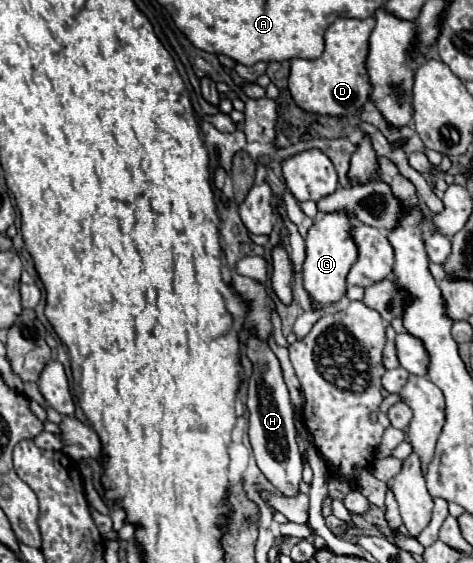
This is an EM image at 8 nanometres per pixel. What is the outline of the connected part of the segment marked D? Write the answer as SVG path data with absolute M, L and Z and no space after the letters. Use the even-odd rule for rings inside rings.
M338 17L324 33L326 49L318 59L292 59L288 89L294 101L304 109L320 115L352 115L358 113L370 95L368 73L364 61L368 57L368 37L374 29L374 17L350 19Z

